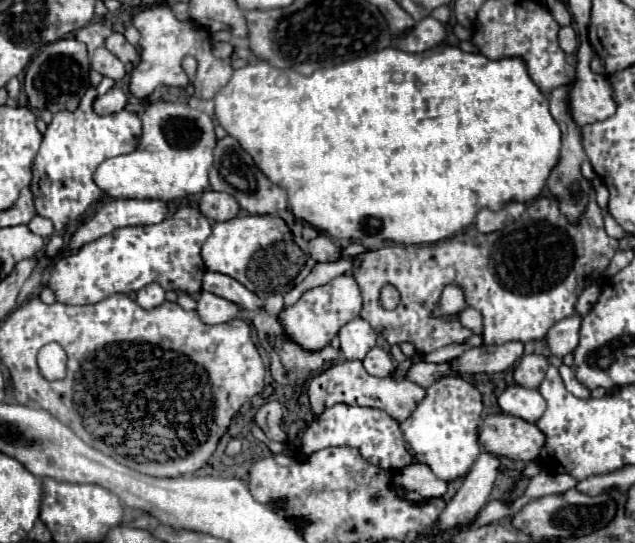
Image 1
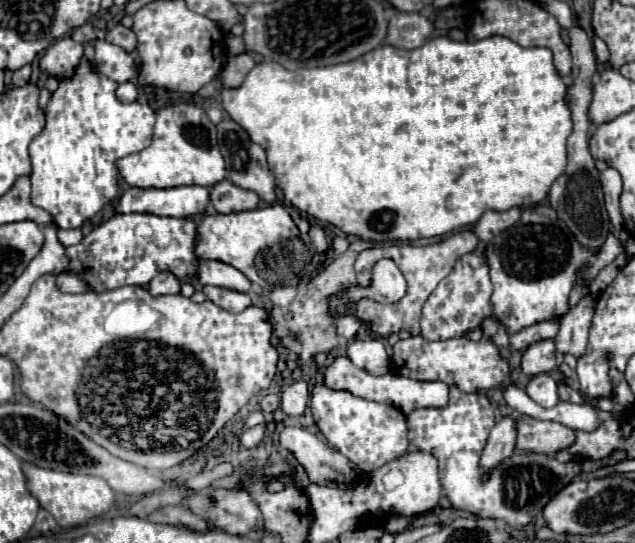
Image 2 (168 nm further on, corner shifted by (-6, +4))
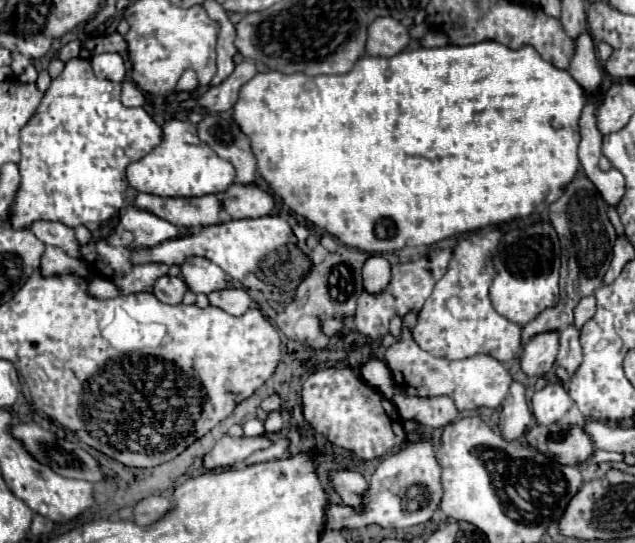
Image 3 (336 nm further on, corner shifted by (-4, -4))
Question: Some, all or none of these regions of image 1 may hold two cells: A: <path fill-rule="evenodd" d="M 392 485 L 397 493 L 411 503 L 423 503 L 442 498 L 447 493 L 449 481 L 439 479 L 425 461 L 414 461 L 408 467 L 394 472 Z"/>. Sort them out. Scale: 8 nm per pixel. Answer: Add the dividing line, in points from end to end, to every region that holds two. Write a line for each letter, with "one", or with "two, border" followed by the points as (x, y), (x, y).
A: one

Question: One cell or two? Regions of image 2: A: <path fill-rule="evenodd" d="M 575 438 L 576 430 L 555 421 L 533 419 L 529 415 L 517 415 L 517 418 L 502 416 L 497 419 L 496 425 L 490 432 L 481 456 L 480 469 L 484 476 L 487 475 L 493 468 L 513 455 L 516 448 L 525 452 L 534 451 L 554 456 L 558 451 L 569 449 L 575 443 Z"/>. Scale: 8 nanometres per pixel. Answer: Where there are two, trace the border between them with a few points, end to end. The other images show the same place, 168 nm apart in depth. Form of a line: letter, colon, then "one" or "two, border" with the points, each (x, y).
A: two, border (517, 418), (517, 433), (516, 447)

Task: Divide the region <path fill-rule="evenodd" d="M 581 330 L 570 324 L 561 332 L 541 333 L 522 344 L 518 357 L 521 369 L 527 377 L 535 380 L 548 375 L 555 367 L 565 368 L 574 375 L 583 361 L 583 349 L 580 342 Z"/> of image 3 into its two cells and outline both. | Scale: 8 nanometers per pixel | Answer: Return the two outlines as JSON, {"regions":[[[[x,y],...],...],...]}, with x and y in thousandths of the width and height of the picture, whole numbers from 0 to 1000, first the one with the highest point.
{"regions":[[[[902,597],[879,611],[880,639],[874,676],[890,678],[898,692],[904,691],[918,665],[913,615],[915,608]]],[[[879,611],[852,613],[822,634],[822,645],[816,657],[820,661],[820,680],[830,694],[843,700],[855,691],[863,691],[874,680],[880,639]]]]}

